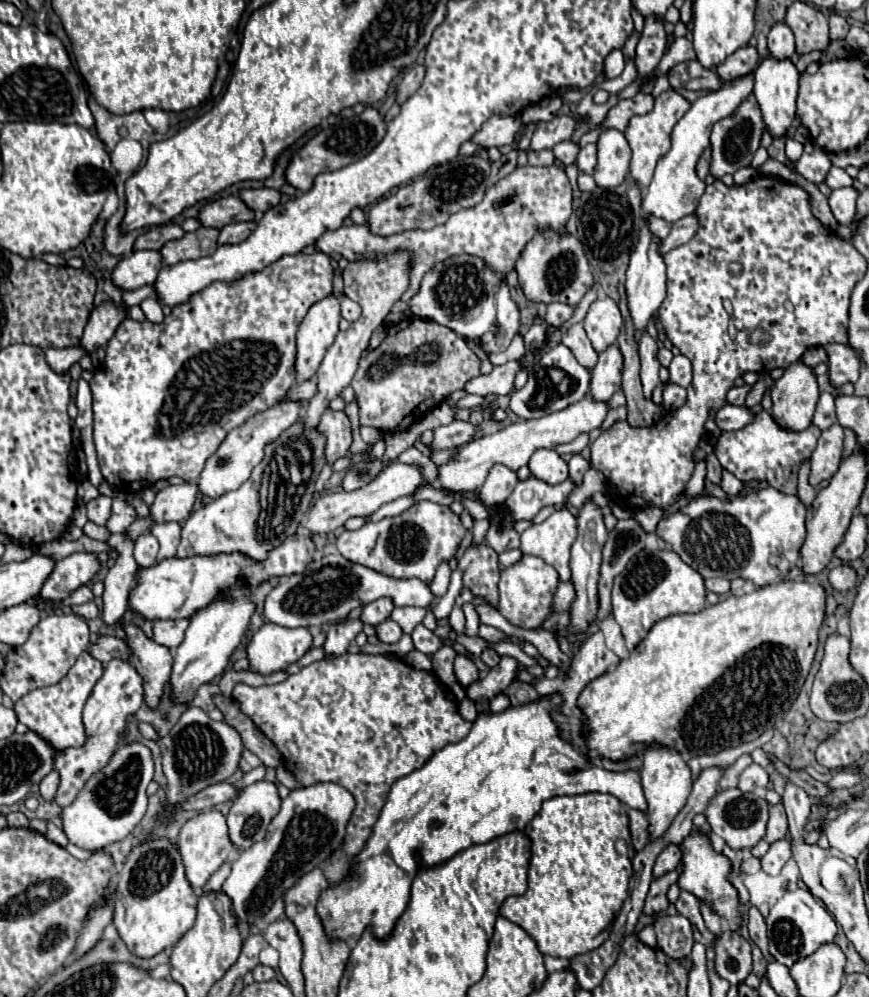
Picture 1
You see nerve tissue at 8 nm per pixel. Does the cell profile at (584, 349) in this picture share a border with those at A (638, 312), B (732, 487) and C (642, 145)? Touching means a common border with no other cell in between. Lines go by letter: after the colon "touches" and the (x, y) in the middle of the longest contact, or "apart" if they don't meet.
A: apart
B: apart
C: apart

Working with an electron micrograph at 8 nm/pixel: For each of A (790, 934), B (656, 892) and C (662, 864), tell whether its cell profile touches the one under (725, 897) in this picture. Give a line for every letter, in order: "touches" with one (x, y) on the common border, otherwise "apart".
A: apart
B: touches (679, 873)
C: touches (680, 854)

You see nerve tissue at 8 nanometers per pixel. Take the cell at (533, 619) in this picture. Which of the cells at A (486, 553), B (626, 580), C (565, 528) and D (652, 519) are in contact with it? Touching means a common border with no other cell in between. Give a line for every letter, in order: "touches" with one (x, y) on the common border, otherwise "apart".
A: touches (498, 588)
B: apart
C: touches (546, 562)
D: apart

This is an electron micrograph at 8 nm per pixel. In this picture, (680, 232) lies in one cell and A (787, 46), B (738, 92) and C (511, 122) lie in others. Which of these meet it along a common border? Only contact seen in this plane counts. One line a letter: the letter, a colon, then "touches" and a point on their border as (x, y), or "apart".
A: apart
B: touches (682, 217)
C: apart

